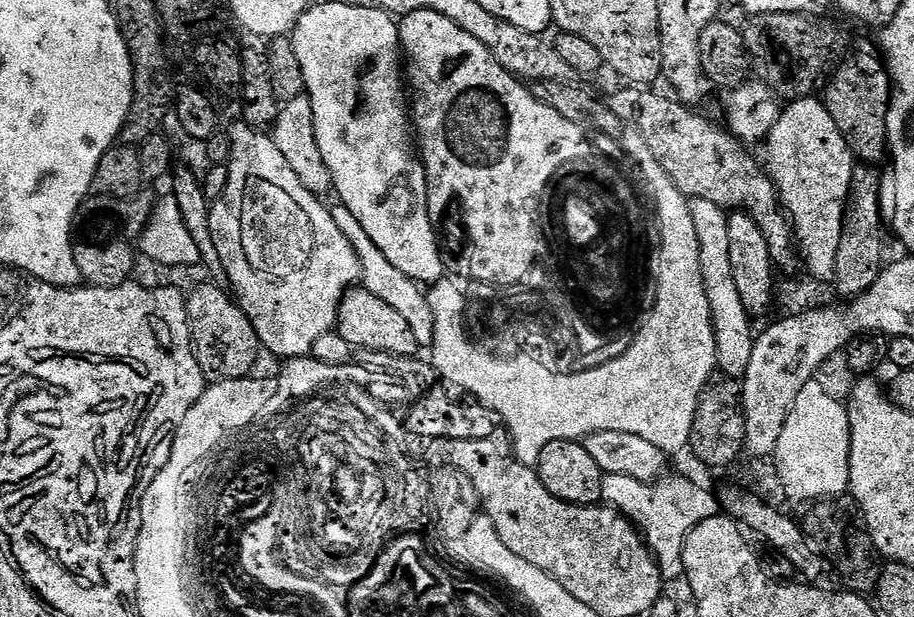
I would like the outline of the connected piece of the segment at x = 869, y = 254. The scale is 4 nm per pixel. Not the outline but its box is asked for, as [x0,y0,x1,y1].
[835,166,890,298]

